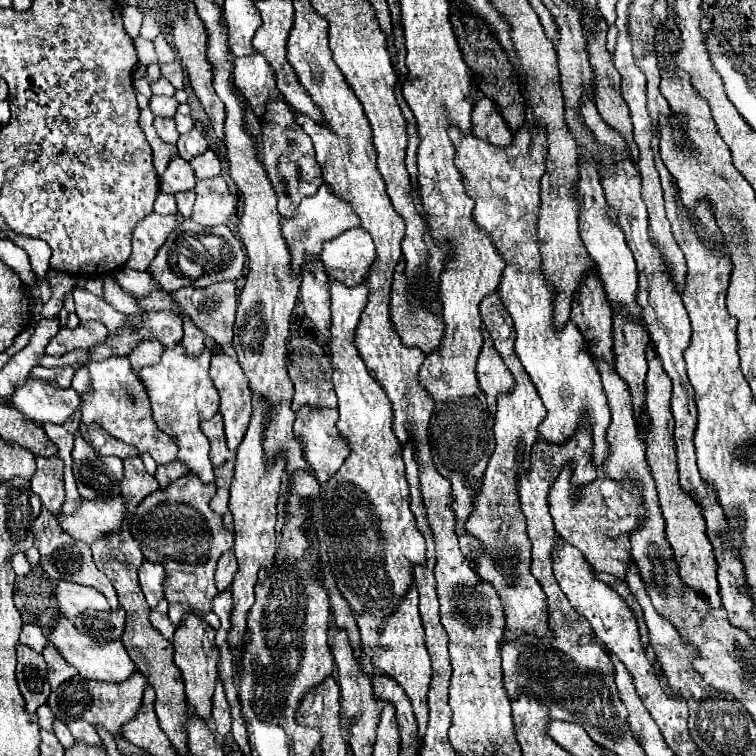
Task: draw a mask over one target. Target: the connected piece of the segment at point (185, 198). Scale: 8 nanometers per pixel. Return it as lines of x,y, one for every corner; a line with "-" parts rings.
178,192
178,194
176,194
178,210
182,212
184,218
190,218
190,214
192,214
192,206
194,206
194,198
196,198
194,192

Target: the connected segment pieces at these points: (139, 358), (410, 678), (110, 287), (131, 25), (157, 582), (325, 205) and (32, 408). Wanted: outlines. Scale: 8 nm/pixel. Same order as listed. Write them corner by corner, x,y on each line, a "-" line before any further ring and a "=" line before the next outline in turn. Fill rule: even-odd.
144,340
132,354
130,354
130,362
132,368
142,368
148,364
154,364
160,358
160,352
164,350
164,346
158,340
=
412,586
408,590
408,596
400,602
398,610
388,618
388,620
376,620
370,616
358,616
358,628
362,634
362,648
364,654
372,658
374,666
384,672
388,678
396,680
406,696
410,698
414,706
414,716
418,722
418,740
420,746
424,742
426,726
428,726
428,704
426,704
426,694
428,694
428,684
430,684
430,656
424,648
424,630
418,614
418,592
=
104,278
104,296
102,296
110,306
114,306
118,312
130,314
130,312
142,312
140,306
136,304
136,300
124,292
116,280
112,278
=
126,6
122,12
122,20
124,20
124,30
130,34
130,38
138,38
138,30
142,24
142,12
138,8
=
144,562
138,568
138,580
140,580
140,588
146,596
146,602
150,608
156,608
156,604
164,598
164,590
162,590
162,580
164,580
164,568
160,564
152,564
152,562
=
322,184
314,196
308,196
308,198
304,198
300,202
300,206
296,208
292,218
280,222
282,238
286,240
288,252
292,256
292,262
290,262
292,272
300,274
304,264
310,258
316,258
320,254
320,248
322,248
324,240
332,240
338,234
342,234
342,232
346,232
350,228
356,228
356,226
358,226
358,220
356,220
356,214
352,212
352,208
348,208
348,204
344,200
334,196
330,192
330,188
326,184
=
30,376
24,384
14,388
14,394
8,398
8,402
14,404
24,418
38,424
62,424
76,408
82,406
80,396
72,388
62,390
56,382

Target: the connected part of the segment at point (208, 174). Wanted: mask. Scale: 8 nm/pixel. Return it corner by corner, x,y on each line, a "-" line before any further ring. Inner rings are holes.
206,150
204,154
196,156
190,160
190,166
194,168
194,176
198,180
204,180
204,178
214,178
220,174
220,160
218,156
214,154
214,150

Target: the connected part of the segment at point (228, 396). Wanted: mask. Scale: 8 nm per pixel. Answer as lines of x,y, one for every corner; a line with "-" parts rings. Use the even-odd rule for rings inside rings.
224,352
224,356
214,356
210,378
220,394
220,414
224,416
226,444
236,450
242,442
252,414
252,394
248,392
246,376
238,368
238,362

